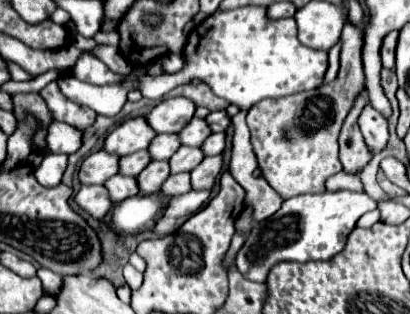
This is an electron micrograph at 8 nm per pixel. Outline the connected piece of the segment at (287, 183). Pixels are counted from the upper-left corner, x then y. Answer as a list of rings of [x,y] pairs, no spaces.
[[[347,22],[340,42],[343,42],[343,48],[340,51],[339,74],[333,82],[285,98],[261,100],[247,114],[251,144],[259,160],[259,168],[283,200],[307,192],[323,192],[325,180],[341,172],[337,146],[339,130],[353,106],[353,98],[357,98],[357,90],[365,84],[361,62],[361,28]]]

